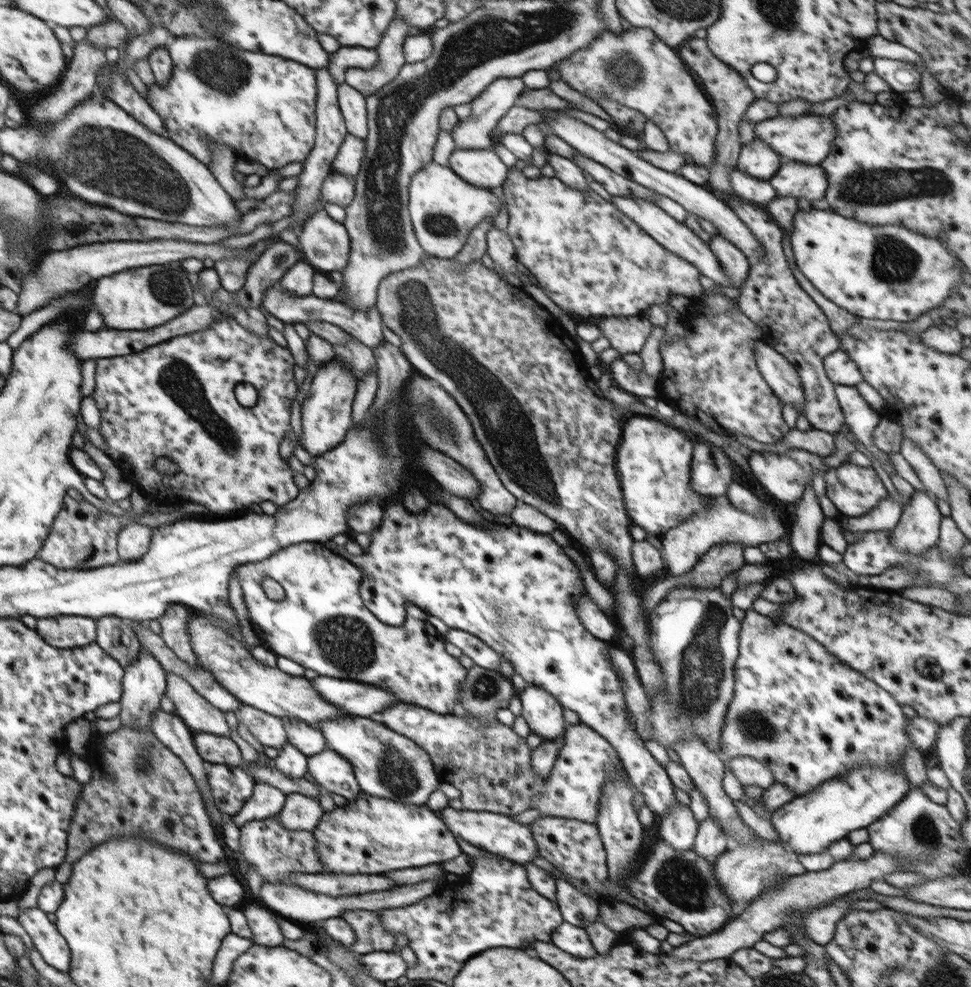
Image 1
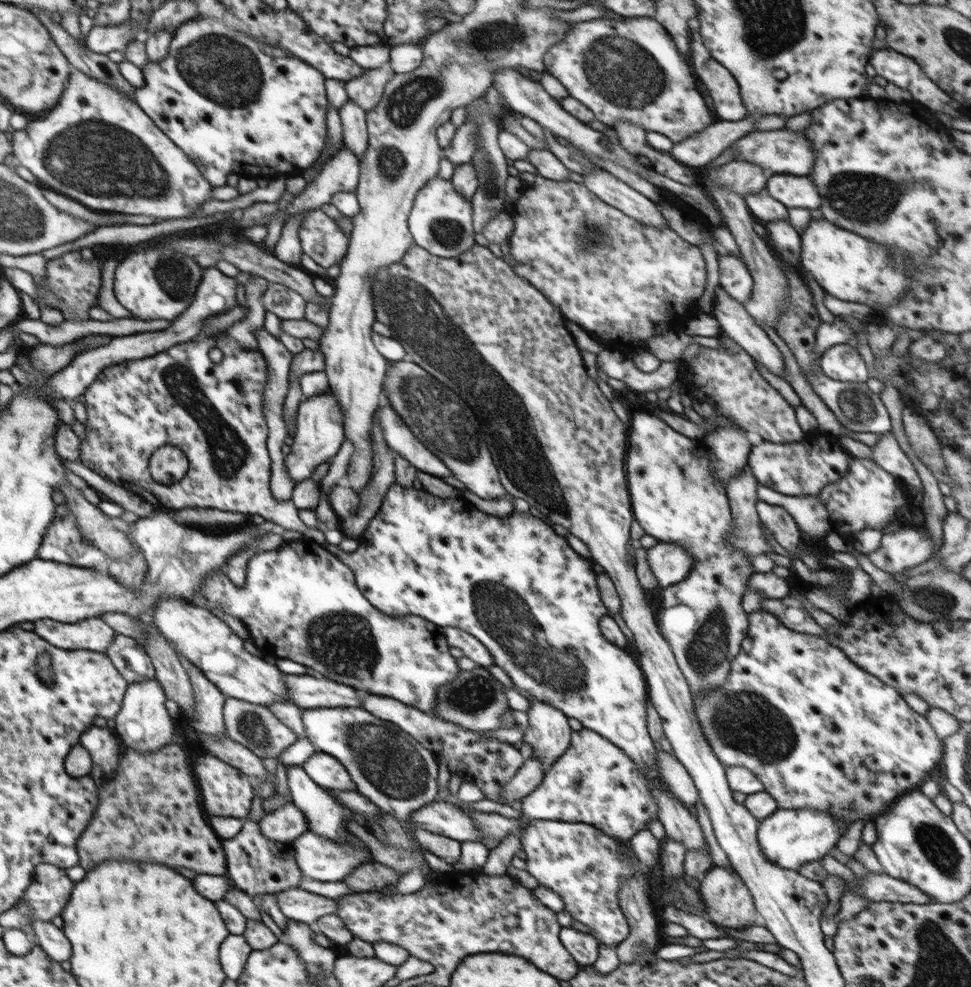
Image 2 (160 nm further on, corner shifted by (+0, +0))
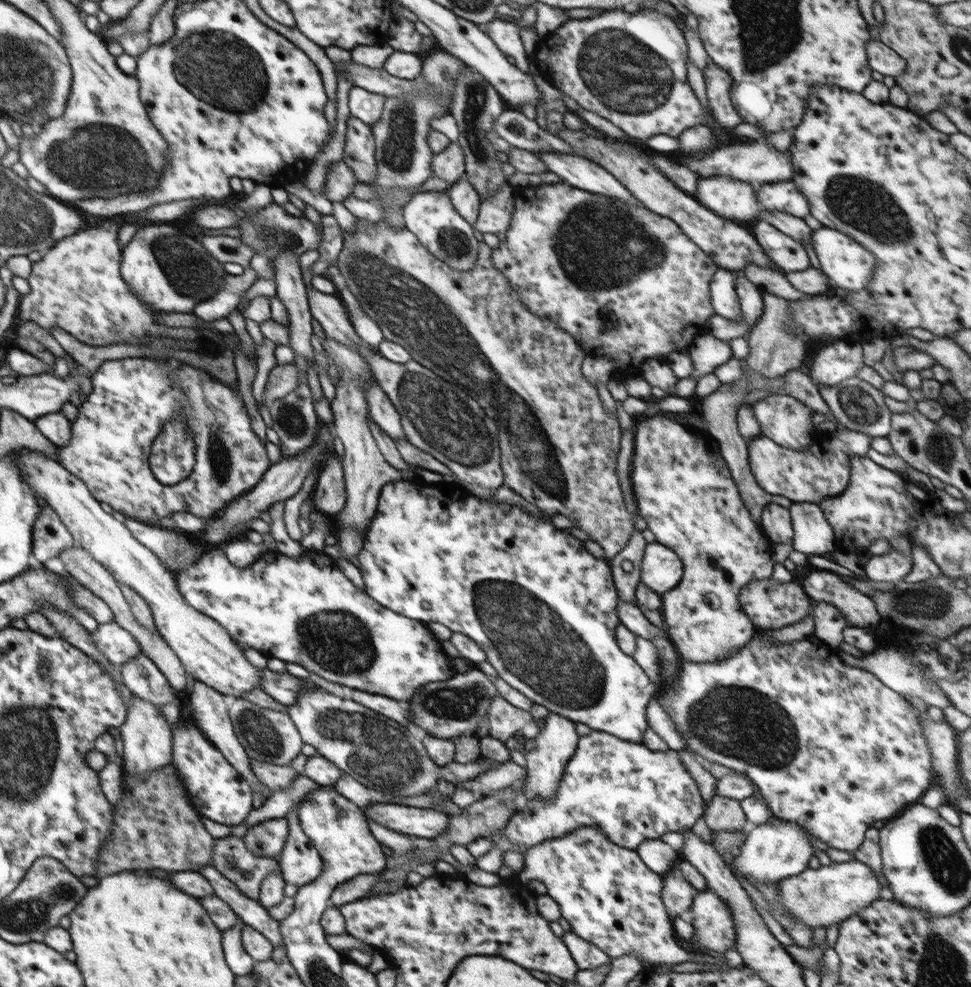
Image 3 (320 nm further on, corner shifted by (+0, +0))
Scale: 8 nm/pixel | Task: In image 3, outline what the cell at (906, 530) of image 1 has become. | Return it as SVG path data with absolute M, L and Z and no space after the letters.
M894 550L884 555L874 555L862 566L867 578L874 582L899 583L912 570L913 560Z

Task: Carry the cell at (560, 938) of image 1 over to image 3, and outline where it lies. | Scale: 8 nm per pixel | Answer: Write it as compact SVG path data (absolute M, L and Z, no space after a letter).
M573 931L564 932L561 939L579 970L592 970L611 963L611 957L602 952L595 944L576 936Z

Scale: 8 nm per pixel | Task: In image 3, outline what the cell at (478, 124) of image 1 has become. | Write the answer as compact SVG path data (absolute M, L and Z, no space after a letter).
M452 141L442 153L434 154L431 165L433 176L445 180L450 187L465 174L464 151L458 142Z

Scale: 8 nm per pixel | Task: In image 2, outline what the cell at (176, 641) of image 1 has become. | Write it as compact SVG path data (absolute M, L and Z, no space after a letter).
M177 650L175 652L186 669L193 688L195 703L193 715L189 719L191 726L199 734L227 736L223 717L226 696L205 677L199 668L196 668L195 664L186 660Z

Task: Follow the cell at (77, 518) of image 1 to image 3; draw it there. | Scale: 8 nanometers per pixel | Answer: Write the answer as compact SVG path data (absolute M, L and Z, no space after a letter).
M48 506L42 508L40 518L34 522L32 541L33 554L42 564L51 558L60 558L60 554L68 548L77 547L60 517Z

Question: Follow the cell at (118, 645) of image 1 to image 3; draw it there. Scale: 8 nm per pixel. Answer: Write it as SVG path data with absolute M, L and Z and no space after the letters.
M142 652L134 660L121 665L124 684L135 696L161 706L174 702L174 690L162 671Z

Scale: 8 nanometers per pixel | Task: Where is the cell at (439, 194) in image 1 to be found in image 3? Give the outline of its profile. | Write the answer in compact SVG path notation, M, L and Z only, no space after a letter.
M448 191L416 192L403 208L405 228L416 235L421 245L426 247L438 260L445 262L456 270L472 270L479 257L479 241L474 237L471 224L462 218L451 203Z

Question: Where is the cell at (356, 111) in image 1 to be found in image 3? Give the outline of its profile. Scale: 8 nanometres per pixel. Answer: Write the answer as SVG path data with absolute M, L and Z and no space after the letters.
M351 116L347 120L345 152L342 161L352 169L356 180L360 183L369 184L377 177L375 149L376 144L370 125Z

